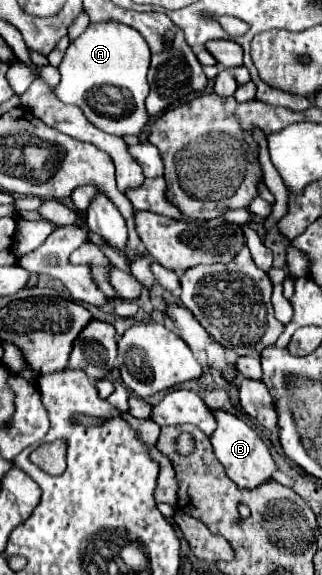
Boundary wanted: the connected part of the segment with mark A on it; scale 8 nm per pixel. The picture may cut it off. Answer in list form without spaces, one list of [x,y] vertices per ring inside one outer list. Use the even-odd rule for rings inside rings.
[[[100,21],[100,23],[90,23],[88,29],[76,37],[66,53],[64,59],[60,63],[60,75],[62,81],[60,85],[54,89],[54,95],[68,103],[68,105],[76,105],[82,109],[82,113],[86,115],[86,119],[100,127],[102,131],[108,131],[112,135],[138,135],[144,125],[148,123],[148,113],[144,107],[144,99],[148,97],[150,85],[148,85],[148,67],[150,67],[150,47],[146,43],[146,39],[132,27],[118,23],[118,21]],[[104,89],[128,89],[128,99],[124,97],[110,97],[114,105],[120,105],[126,109],[124,115],[112,115],[108,105],[102,105],[96,101],[94,93],[100,91],[104,93]]]

